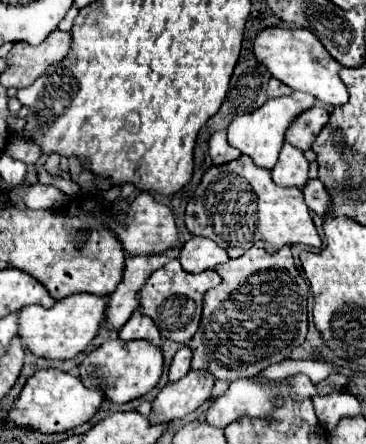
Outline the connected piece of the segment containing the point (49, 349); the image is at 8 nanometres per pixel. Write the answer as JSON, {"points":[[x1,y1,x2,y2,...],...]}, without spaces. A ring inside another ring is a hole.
{"points":[[78,293,66,299,60,299,50,309,44,309,40,305,30,305,30,307,24,307,18,315,18,323,20,323,18,335,24,347,32,351,36,357,74,359,96,337,102,325,104,309,106,309,104,299,96,295,88,295,88,293]]}

